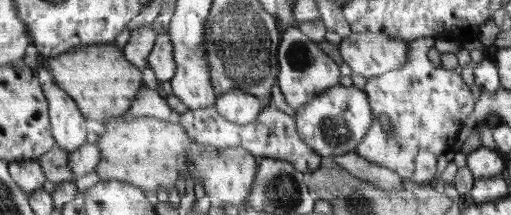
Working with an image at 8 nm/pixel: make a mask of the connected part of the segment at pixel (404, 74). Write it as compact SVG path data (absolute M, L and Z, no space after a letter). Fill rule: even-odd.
M425 37L409 42L409 62L399 68L384 75L371 77L366 81L364 91L369 94L371 108L373 108L373 126L369 134L359 145L356 146L357 154L367 158L369 162L381 165L388 169L393 169L405 179L411 179L416 183L433 182L437 176L437 160L441 154L451 150L457 142L457 136L461 132L461 127L466 124L466 120L473 114L477 101L473 98L473 92L469 89L469 84L465 82L462 74L455 74L453 69L437 67L429 58L429 48L436 46L437 37ZM383 114L391 117L393 121L393 134L385 132L385 126L380 118Z

